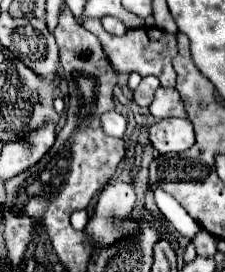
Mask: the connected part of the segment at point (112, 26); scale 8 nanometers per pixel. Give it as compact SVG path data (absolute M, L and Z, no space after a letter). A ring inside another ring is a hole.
M113 16L101 18L101 24L103 24L103 28L105 28L109 34L113 34L113 36L121 36L121 34L127 32L127 26L125 26L119 18L113 18Z

